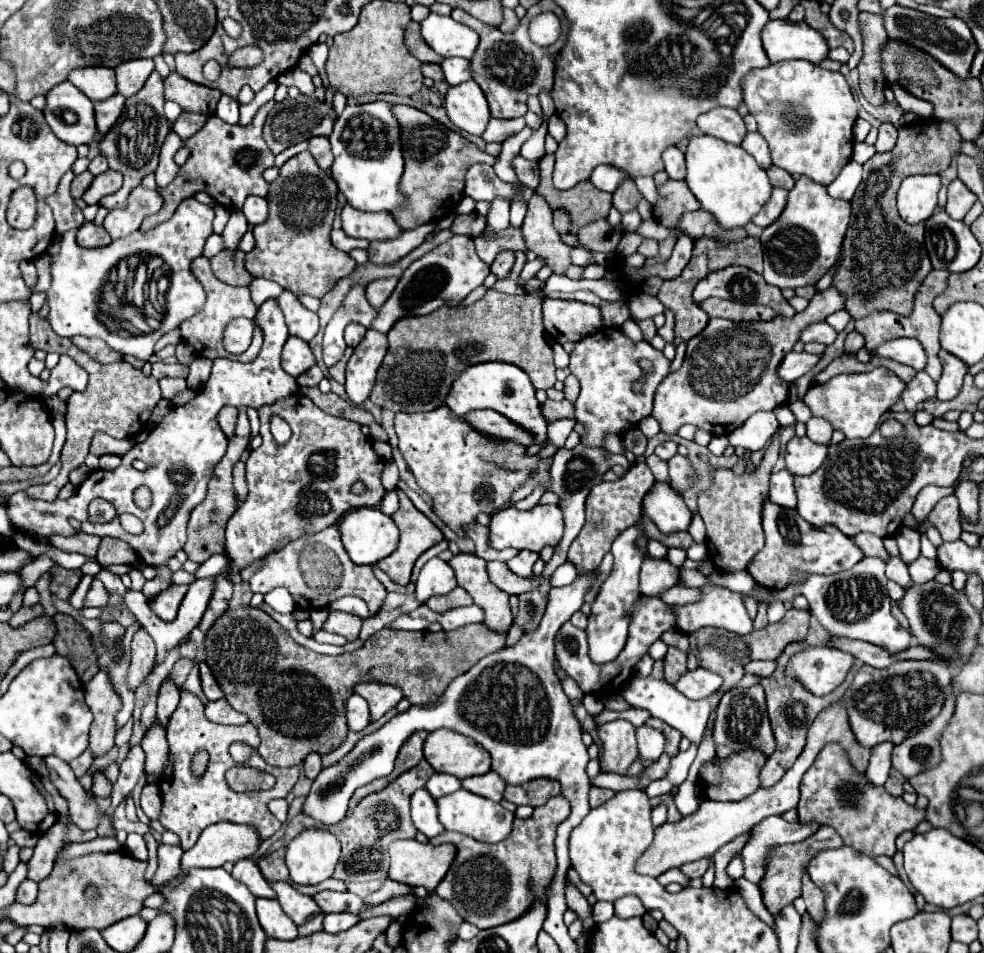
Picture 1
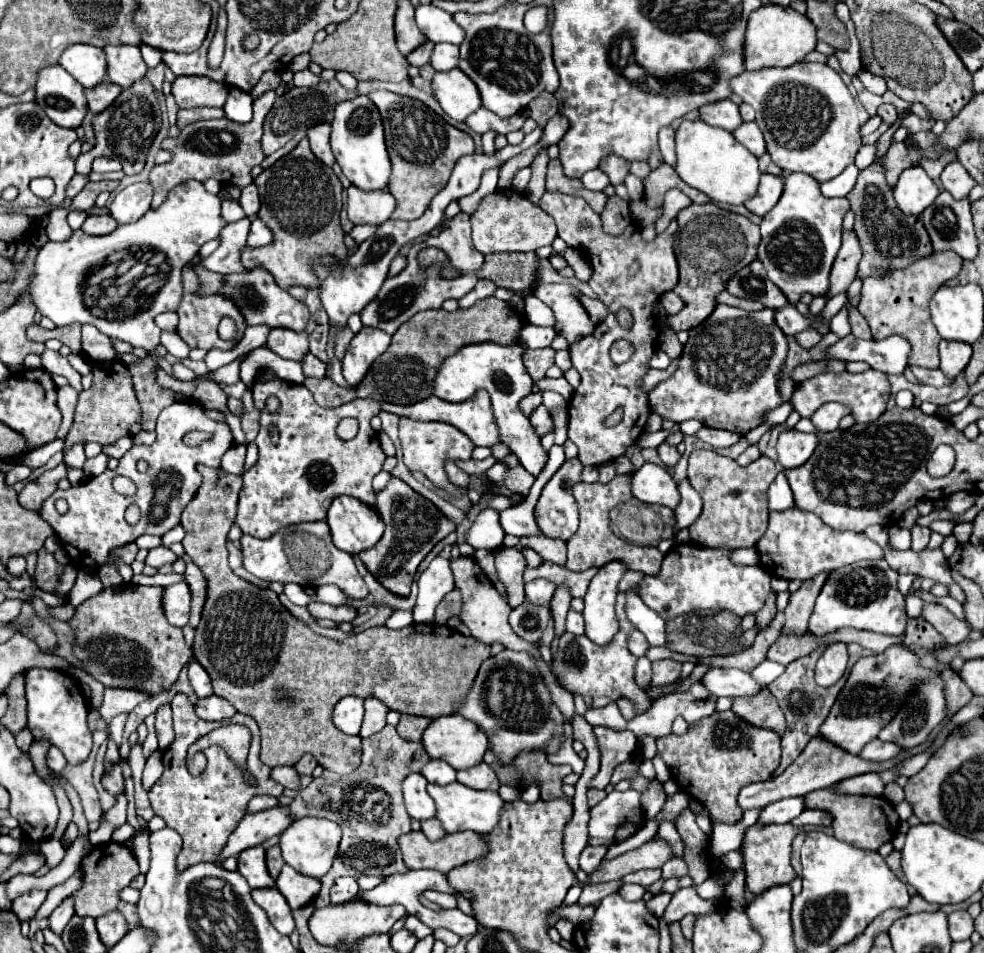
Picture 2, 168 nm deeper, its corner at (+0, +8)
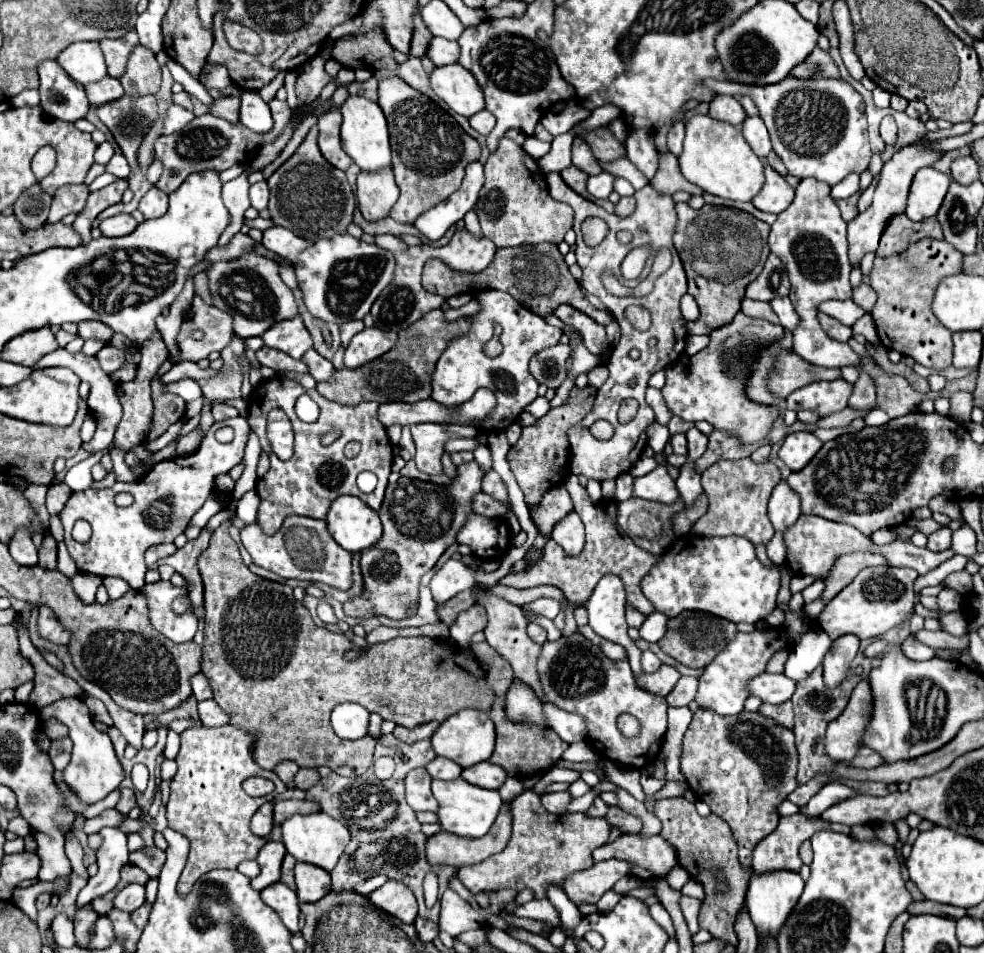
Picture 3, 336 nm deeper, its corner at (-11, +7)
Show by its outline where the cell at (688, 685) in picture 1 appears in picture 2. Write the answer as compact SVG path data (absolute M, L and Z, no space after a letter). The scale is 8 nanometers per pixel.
M709 668L703 678L703 686L707 686L709 694L715 696L753 696L763 686L759 686L747 672L737 668Z

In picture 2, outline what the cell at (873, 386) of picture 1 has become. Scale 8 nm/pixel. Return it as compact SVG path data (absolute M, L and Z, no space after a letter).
M865 370L863 374L851 374L851 372L825 372L819 376L813 376L801 384L797 384L793 396L791 396L791 404L793 408L803 416L803 418L811 418L811 414L825 402L839 402L843 406L847 406L851 410L851 416L855 418L857 424L865 424L865 422L875 422L887 406L889 400L889 392L891 392L891 384L889 378L881 372L881 370Z

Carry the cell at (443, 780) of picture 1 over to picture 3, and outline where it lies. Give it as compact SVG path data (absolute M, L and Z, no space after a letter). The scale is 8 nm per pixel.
M434 757L434 759L426 765L426 771L428 771L430 777L434 777L434 779L452 781L452 779L458 779L458 777L460 777L462 767L460 767L458 763L454 763L452 759L446 759L446 757Z

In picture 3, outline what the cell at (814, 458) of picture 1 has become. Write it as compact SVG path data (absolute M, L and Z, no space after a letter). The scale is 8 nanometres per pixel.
M792 433L784 439L778 457L792 469L792 471L800 471L808 465L808 461L818 453L818 449L822 447L822 441L814 435L814 433Z

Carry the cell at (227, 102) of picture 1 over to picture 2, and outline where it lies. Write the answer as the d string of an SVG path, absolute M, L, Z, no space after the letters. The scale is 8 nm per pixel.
M233 88L223 106L225 116L233 122L249 122L251 120L251 102L253 102L251 94L247 94L239 88Z

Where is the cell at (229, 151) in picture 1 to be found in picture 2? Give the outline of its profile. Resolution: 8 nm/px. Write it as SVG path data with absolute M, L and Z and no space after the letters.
M265 92L261 98L253 102L253 120L247 124L237 124L227 118L219 120L201 120L195 124L189 124L181 130L179 138L167 138L161 148L167 148L173 152L173 160L167 164L159 164L151 170L151 184L155 188L153 196L153 206L159 208L165 200L167 194L179 186L181 182L187 180L199 180L205 182L209 178L215 178L221 186L237 186L243 190L253 182L251 168L261 164L265 154L261 150L261 136L263 136L263 120L267 112L273 106L273 100L277 98L275 92Z

